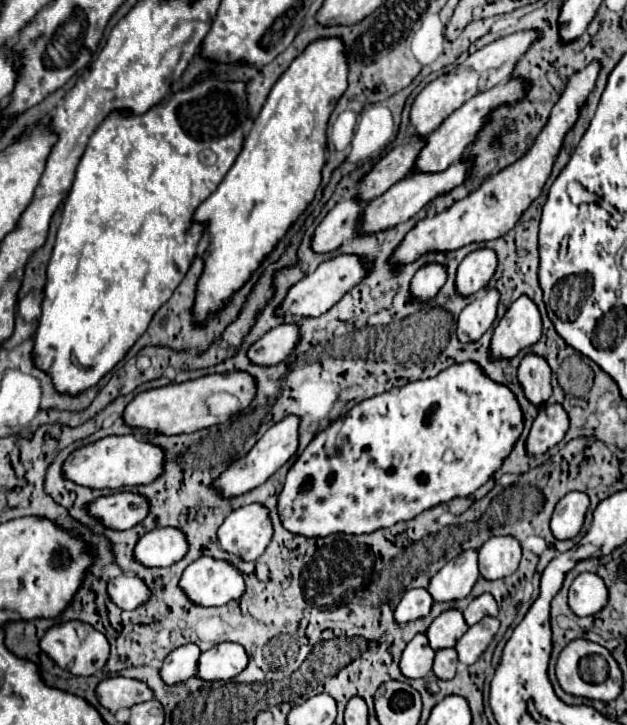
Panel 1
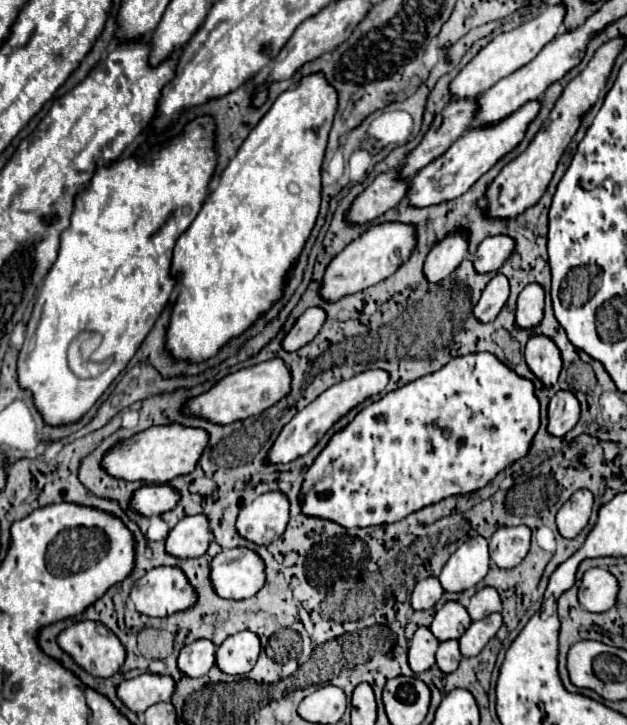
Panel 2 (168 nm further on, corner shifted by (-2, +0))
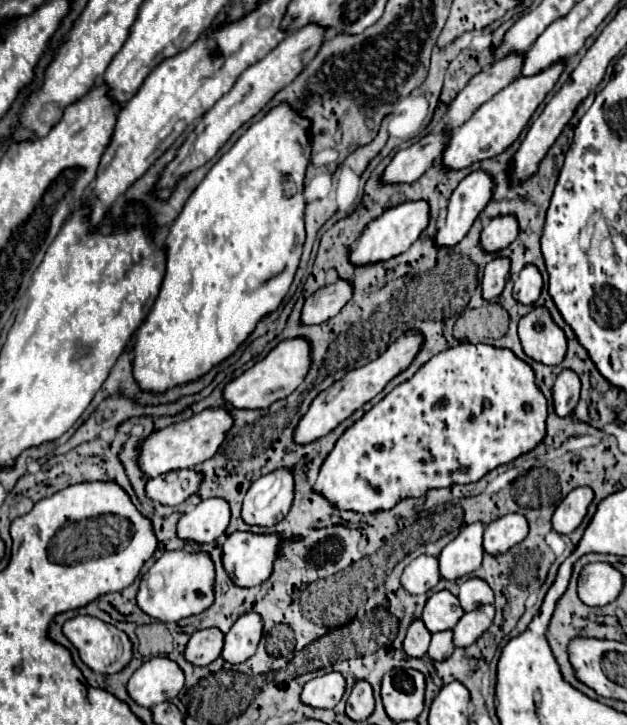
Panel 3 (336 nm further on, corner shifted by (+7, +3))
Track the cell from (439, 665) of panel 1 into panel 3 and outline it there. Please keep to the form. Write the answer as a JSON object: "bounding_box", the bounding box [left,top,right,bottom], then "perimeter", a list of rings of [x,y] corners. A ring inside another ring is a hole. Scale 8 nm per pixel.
{"bounding_box":[428,631,454,661],"perimeter":[[[440,631],[432,635],[430,647],[428,647],[428,657],[434,661],[444,661],[452,655],[454,643],[452,643],[452,631]]]}

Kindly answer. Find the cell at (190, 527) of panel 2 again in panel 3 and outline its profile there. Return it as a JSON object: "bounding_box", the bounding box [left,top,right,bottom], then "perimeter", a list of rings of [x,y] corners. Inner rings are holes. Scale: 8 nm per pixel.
{"bounding_box":[178,497,230,543],"perimeter":[[[210,497],[198,503],[192,511],[186,511],[178,521],[178,537],[192,539],[196,543],[212,543],[218,539],[230,523],[230,505],[220,497]]]}

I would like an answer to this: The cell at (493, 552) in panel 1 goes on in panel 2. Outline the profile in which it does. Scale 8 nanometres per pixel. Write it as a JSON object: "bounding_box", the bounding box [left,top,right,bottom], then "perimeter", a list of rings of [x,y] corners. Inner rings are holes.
{"bounding_box":[489,526,531,568],"perimeter":[[[527,526],[499,528],[489,538],[489,556],[497,568],[515,568],[529,550],[531,530]]]}

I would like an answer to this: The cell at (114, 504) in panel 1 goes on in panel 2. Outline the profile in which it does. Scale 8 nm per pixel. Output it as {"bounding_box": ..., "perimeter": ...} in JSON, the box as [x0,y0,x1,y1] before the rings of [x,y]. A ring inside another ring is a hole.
{"bounding_box":[131,484,179,518],"perimeter":[[[145,484],[133,492],[131,508],[141,516],[151,518],[151,516],[161,516],[163,512],[175,508],[177,500],[179,494],[173,488],[163,484]]]}

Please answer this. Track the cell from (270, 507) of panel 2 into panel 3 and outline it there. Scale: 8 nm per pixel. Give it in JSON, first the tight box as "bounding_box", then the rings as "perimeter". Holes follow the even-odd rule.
{"bounding_box":[242,469,294,525],"perimeter":[[[276,469],[252,483],[244,497],[242,519],[248,525],[276,525],[282,521],[294,499],[294,475],[290,469]]]}

